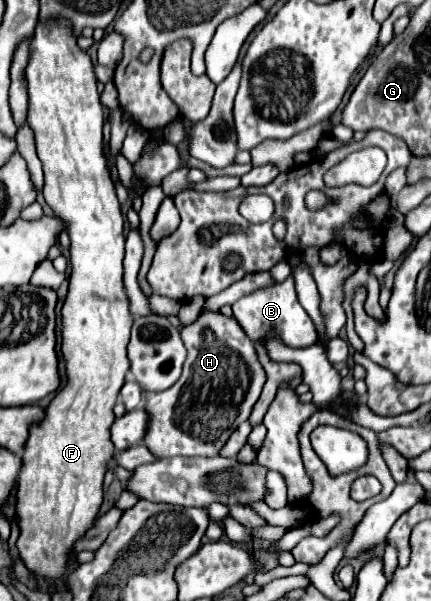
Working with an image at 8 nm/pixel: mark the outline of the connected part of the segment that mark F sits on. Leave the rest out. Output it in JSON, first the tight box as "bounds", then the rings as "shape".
{"bounds":[18,18,130,578],"shape":[[[66,18],[38,20],[30,38],[30,60],[24,76],[28,82],[28,126],[36,138],[36,152],[44,166],[44,200],[52,212],[64,222],[70,236],[70,286],[62,306],[62,356],[66,362],[66,384],[54,394],[52,402],[44,408],[44,418],[30,426],[30,434],[24,446],[22,470],[18,476],[18,518],[20,536],[18,552],[22,562],[36,574],[56,578],[66,572],[72,544],[82,536],[96,520],[102,504],[102,480],[106,464],[112,460],[112,442],[108,428],[114,422],[114,404],[126,374],[130,372],[130,360],[126,346],[130,340],[130,300],[124,290],[124,218],[120,202],[108,172],[108,162],[102,152],[102,126],[104,106],[96,90],[94,64],[86,50],[82,50],[72,32],[72,22]]]}

